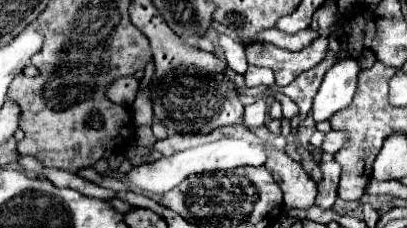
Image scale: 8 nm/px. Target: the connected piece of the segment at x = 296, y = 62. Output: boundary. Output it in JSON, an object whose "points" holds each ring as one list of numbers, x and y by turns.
{"points":[[319,36,317,40,313,40,307,48,299,52,281,50,281,48,275,48,273,44,263,44,263,42,245,46,249,64,271,68,275,72,275,82,279,86,291,84,301,72,317,66,321,58,325,58,325,50,327,50,327,38,323,36]]}

